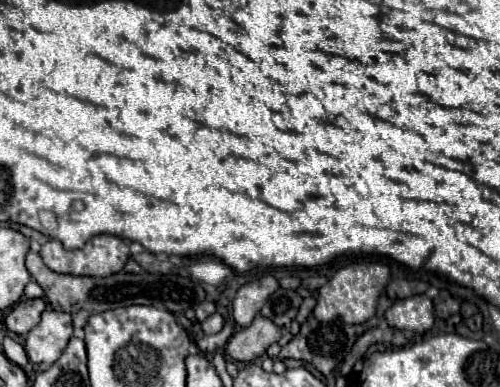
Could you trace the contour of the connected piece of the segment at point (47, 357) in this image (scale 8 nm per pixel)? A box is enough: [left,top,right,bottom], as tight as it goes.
[24,309,72,365]

